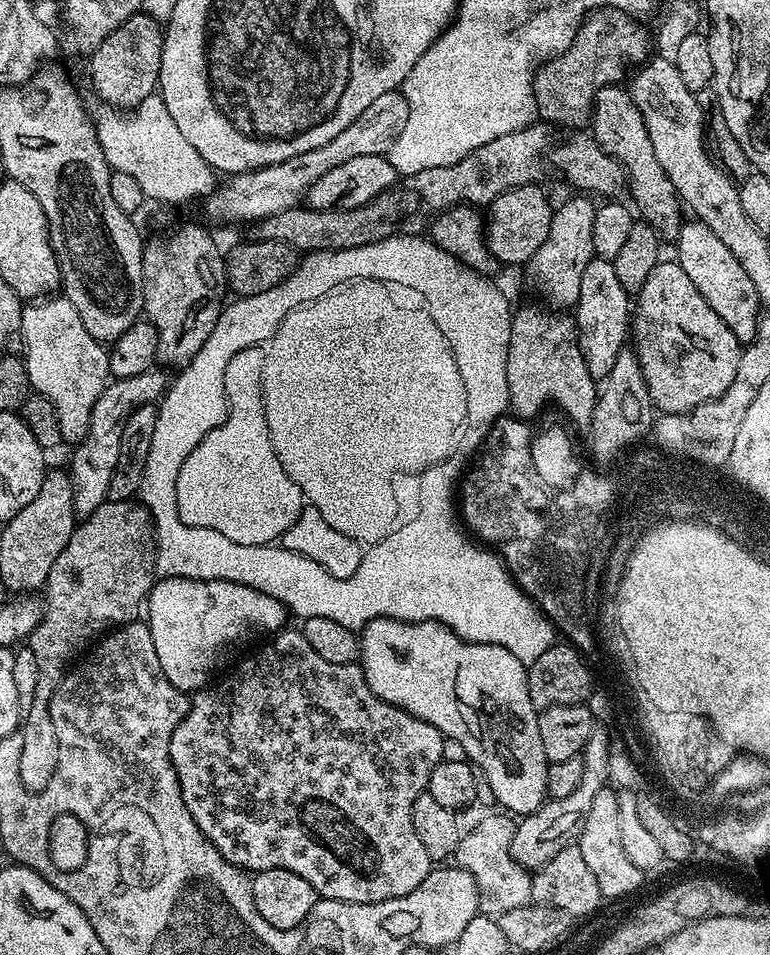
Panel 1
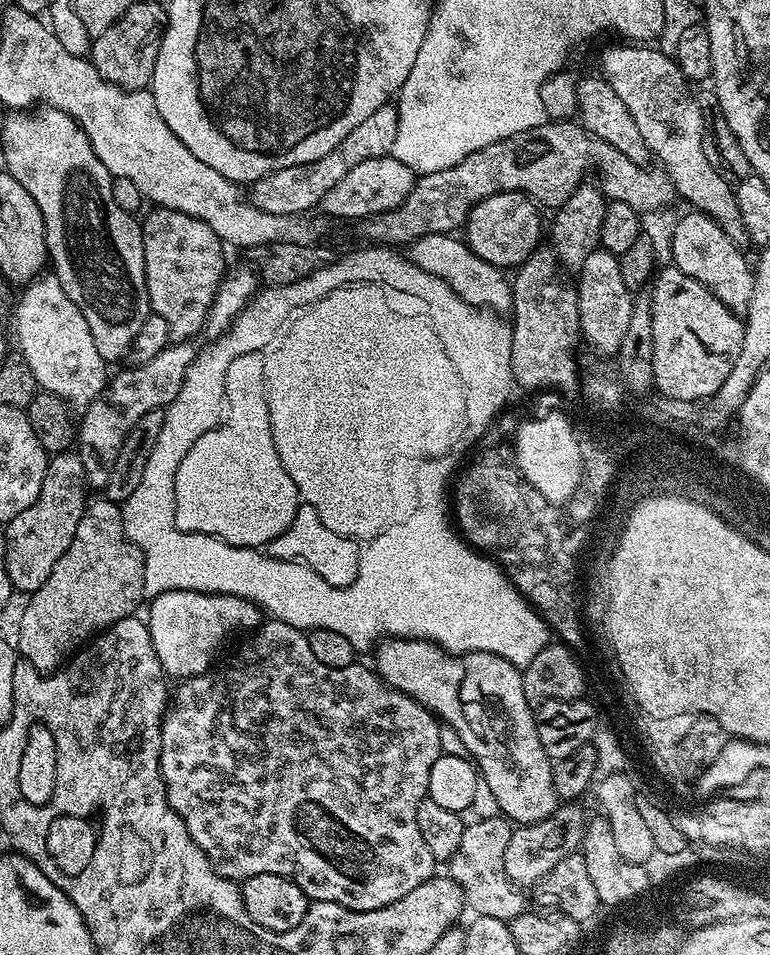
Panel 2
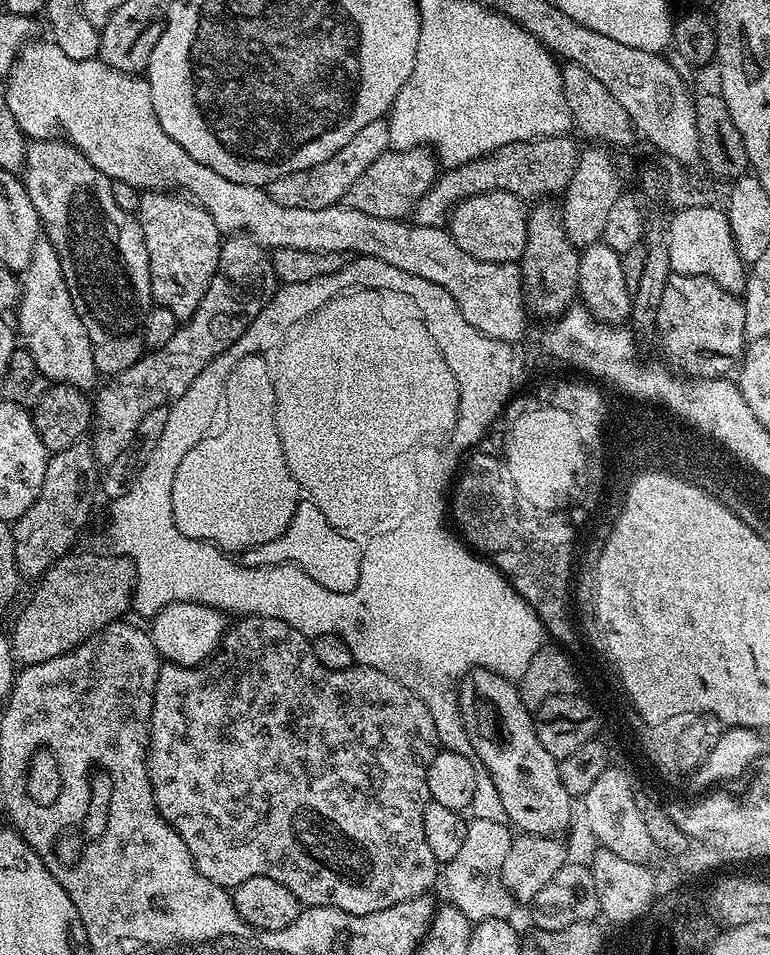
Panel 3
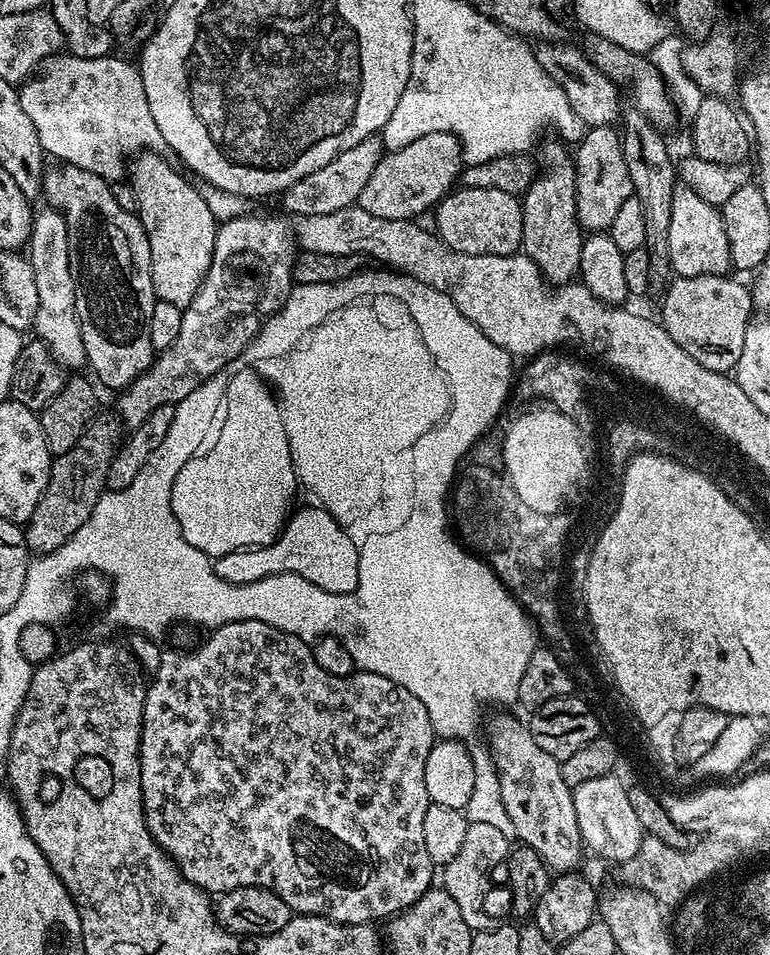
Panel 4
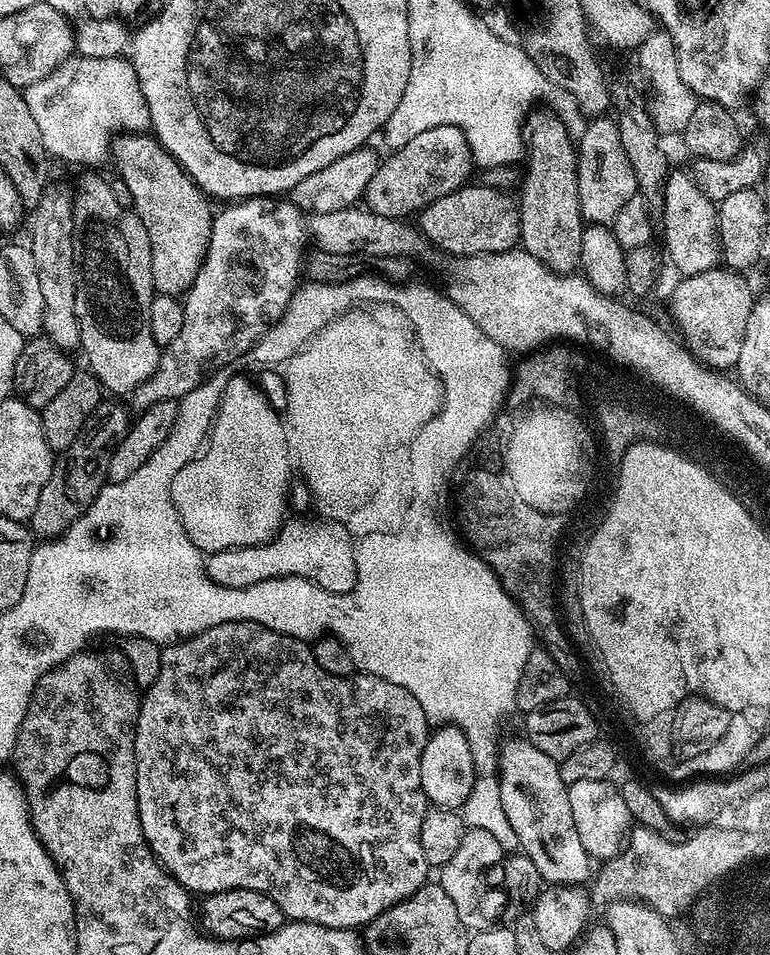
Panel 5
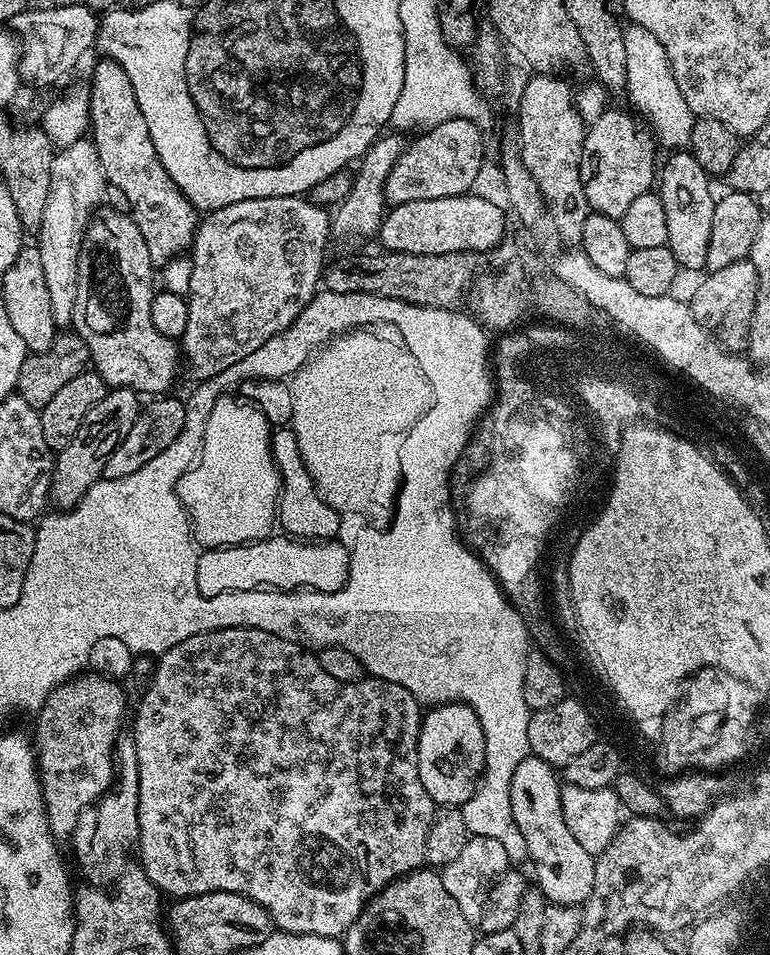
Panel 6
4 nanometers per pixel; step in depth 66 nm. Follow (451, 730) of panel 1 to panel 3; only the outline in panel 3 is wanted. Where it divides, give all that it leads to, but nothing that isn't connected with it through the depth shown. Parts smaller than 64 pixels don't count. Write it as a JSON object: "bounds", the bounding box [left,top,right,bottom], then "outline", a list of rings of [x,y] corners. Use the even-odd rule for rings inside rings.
{"bounds":[458,668,574,836],"outline":[[[478,668],[459,685],[458,703],[464,729],[476,751],[475,759],[482,761],[490,778],[494,778],[509,821],[530,836],[560,834],[572,820],[574,800],[562,786],[559,763],[538,742],[533,713],[522,702],[517,685],[505,676]]]}

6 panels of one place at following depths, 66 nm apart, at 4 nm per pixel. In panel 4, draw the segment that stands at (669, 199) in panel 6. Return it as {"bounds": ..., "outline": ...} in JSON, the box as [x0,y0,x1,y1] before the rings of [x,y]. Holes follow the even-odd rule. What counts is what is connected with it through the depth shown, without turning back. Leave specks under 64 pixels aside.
{"bounds":[668,186,732,276],"outline":[[[677,186],[672,194],[668,245],[671,271],[681,276],[723,276],[732,268],[729,243],[726,242],[726,226],[720,217],[720,208],[710,202],[702,202],[694,190]]]}

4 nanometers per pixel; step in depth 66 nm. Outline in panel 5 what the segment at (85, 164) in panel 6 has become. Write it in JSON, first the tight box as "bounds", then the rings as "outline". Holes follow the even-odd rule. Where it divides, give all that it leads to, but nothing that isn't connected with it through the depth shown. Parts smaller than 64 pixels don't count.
{"bounds":[30,182,80,350],"outline":[[[49,182],[42,198],[31,209],[32,220],[32,240],[30,247],[34,254],[34,262],[38,266],[38,282],[42,282],[42,300],[44,302],[44,331],[43,335],[47,339],[55,342],[58,347],[65,350],[80,348],[80,331],[78,330],[78,318],[74,310],[76,301],[76,227],[74,226],[74,192],[64,184]]]}

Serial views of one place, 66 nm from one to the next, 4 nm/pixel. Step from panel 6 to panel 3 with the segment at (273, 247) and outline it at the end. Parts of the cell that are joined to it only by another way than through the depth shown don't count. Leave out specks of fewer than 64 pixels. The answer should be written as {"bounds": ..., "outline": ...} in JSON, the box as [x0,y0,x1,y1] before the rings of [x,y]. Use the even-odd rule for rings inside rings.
{"bounds":[90,234,278,466],"outline":[[[247,234],[229,235],[220,245],[218,270],[214,274],[202,302],[198,302],[198,310],[194,310],[192,318],[183,321],[177,327],[174,338],[170,338],[170,342],[166,342],[166,346],[145,351],[140,360],[134,362],[134,366],[111,377],[109,385],[104,387],[97,397],[95,396],[90,447],[99,465],[106,466],[110,462],[114,462],[118,458],[118,454],[122,454],[122,450],[126,450],[132,445],[142,418],[146,418],[146,414],[150,414],[150,410],[168,408],[175,400],[182,398],[182,394],[186,394],[190,382],[194,382],[194,378],[198,378],[198,374],[202,374],[202,370],[206,370],[206,366],[210,366],[210,362],[214,362],[214,358],[218,358],[223,352],[228,352],[230,346],[234,346],[234,342],[238,342],[238,338],[242,338],[242,334],[246,334],[250,322],[254,322],[254,318],[258,318],[258,314],[264,309],[268,299],[276,293],[277,287],[278,281],[272,265],[272,257],[266,249]]]}

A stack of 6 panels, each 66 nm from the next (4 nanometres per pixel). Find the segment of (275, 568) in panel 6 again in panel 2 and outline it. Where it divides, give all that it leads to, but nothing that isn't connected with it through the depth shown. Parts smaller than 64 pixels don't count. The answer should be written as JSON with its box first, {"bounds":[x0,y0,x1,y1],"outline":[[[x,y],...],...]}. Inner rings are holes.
{"bounds":[266,503,362,588],"outline":[[[301,503],[300,508],[294,514],[294,522],[278,538],[274,538],[266,545],[269,556],[279,560],[293,560],[299,564],[310,566],[318,578],[330,582],[330,586],[345,588],[358,578],[358,562],[362,549],[354,546],[349,539],[343,539],[339,534],[334,534],[322,523],[322,518],[318,518],[318,510],[314,506]]]}

